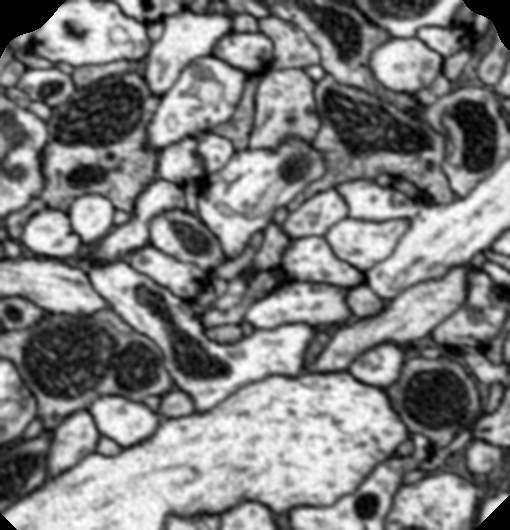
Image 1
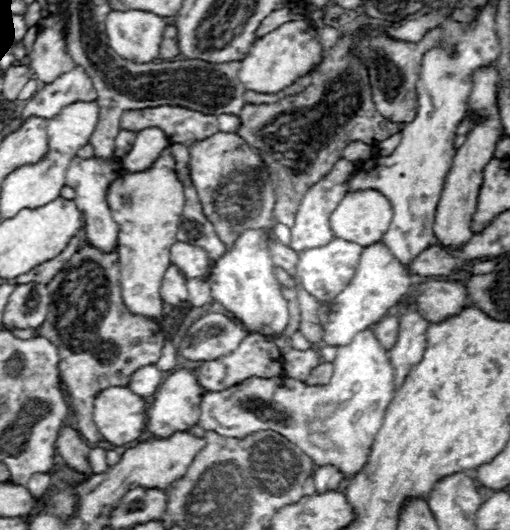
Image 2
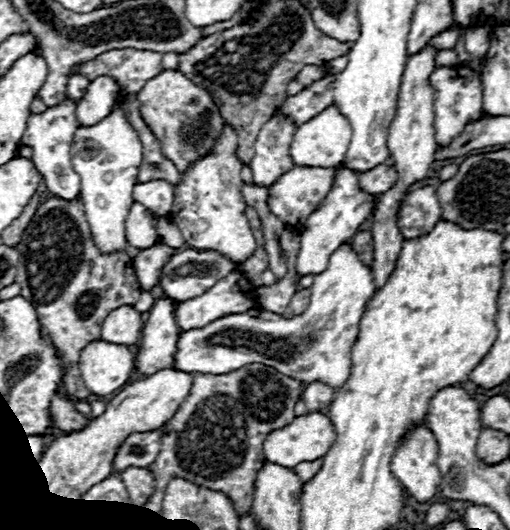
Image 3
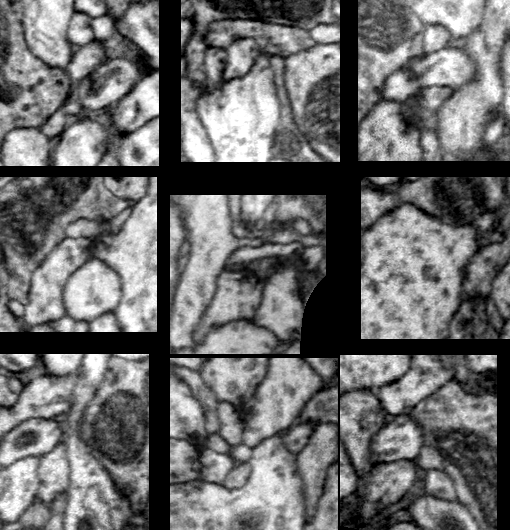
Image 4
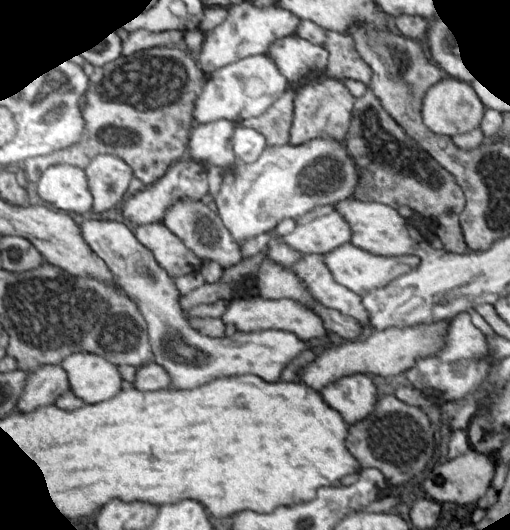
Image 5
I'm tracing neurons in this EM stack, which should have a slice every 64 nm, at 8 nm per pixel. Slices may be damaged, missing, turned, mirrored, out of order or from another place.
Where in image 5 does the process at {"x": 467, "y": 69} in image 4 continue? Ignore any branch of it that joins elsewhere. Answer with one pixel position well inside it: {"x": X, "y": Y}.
{"x": 92, "y": 381}

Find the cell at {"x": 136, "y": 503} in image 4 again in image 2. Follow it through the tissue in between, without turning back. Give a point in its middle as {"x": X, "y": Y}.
{"x": 228, "y": 501}

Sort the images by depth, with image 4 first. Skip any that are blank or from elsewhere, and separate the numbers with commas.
4, 2, 3, 1, 5

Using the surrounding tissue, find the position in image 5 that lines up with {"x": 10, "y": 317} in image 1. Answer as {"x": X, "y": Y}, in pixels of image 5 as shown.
{"x": 5, "y": 255}

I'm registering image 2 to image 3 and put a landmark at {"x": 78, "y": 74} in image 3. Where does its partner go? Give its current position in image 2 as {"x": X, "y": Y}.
{"x": 129, "y": 123}

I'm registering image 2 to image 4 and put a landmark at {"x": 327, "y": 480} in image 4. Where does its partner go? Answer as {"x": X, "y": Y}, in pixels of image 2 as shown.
{"x": 411, "y": 377}

